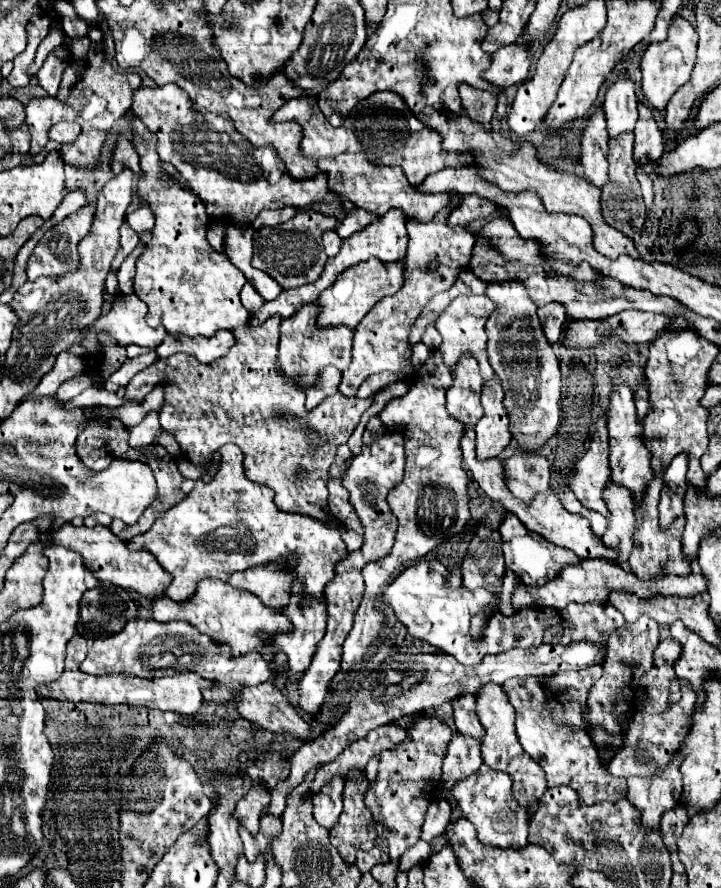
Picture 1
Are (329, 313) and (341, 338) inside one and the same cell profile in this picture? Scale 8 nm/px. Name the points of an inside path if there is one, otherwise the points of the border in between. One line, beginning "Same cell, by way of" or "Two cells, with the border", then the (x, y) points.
Two cells, with the border (317, 302), (318, 310), (315, 326), (318, 328), (318, 331), (327, 331), (329, 328), (341, 327), (345, 327), (354, 331)

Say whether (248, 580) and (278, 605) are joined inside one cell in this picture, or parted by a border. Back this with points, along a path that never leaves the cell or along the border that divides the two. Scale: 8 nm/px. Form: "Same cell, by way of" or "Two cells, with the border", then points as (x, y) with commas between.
Same cell, by way of (272, 581)

